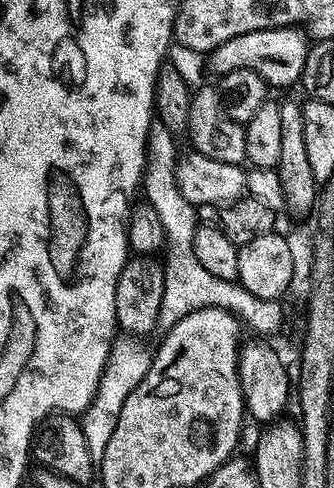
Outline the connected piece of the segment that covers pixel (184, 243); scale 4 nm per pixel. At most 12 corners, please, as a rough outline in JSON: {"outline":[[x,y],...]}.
{"outline":[[146,134],[144,198],[166,233],[161,317],[229,310],[238,282],[196,260],[175,135]]}

